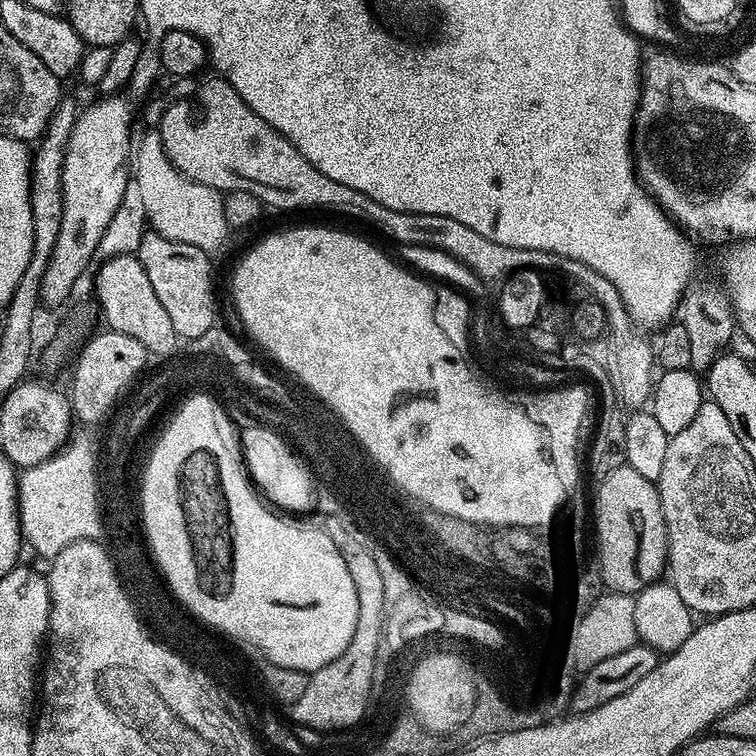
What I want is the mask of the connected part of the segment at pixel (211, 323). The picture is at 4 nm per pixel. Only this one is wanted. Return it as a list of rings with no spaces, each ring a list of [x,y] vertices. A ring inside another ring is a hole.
[[[148,230],[141,239],[138,259],[146,270],[146,278],[150,278],[150,286],[154,286],[154,294],[158,294],[158,302],[162,302],[181,341],[195,340],[206,330],[217,327],[216,292],[212,289],[209,253],[198,250],[198,246],[186,246],[186,242],[174,242]]]

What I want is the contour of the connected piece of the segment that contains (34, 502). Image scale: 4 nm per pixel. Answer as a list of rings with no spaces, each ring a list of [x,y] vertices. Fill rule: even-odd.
[[[76,440],[76,444],[65,443],[55,456],[51,456],[49,460],[43,460],[41,464],[36,464],[33,468],[23,469],[18,476],[18,499],[20,502],[20,530],[23,539],[37,552],[40,556],[51,558],[63,552],[66,546],[70,546],[79,540],[91,540],[91,534],[96,532],[96,507],[93,505],[93,464],[88,464],[88,448],[84,448],[84,444],[80,444],[80,440]]]

